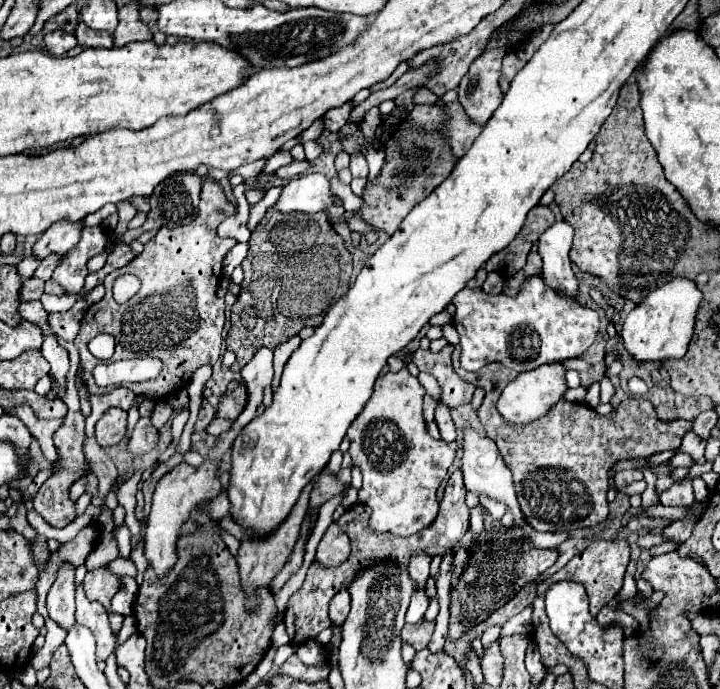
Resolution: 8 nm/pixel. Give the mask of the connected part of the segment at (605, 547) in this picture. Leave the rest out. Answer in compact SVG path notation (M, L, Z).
M614 539L614 541L592 541L580 555L572 557L568 561L566 567L562 567L558 573L554 573L546 583L556 583L562 579L568 581L576 581L582 583L588 599L590 599L590 613L596 617L596 613L600 611L602 605L610 603L610 599L620 591L622 581L624 581L624 573L630 561L630 545L626 539Z

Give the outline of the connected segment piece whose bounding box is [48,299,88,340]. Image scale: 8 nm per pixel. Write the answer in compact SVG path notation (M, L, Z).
M80 299L76 301L76 305L66 311L66 313L52 313L48 317L48 323L50 323L50 329L52 333L56 335L56 338L64 340L74 340L78 334L78 327L80 327L80 319L84 317L84 311L86 311L86 299Z

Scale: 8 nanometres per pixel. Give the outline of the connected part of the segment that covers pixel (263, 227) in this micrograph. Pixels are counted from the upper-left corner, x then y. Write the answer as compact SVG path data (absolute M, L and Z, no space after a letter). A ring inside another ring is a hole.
M270 207L264 219L258 223L250 237L250 249L242 261L244 281L240 283L238 301L232 307L232 329L226 337L226 349L236 355L230 371L240 373L242 367L252 359L258 347L276 349L280 343L298 335L304 327L318 327L328 313L328 309L348 293L350 275L352 275L352 255L346 251L342 237L334 231L328 215L324 211L316 215L304 213L280 213L276 207Z

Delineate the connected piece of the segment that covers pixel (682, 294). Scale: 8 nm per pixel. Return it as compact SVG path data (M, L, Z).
M674 277L668 285L650 291L642 303L638 303L626 317L622 325L622 339L626 351L636 361L654 361L654 359L678 359L688 353L688 345L694 333L694 319L702 301L700 289L694 281L684 277Z

